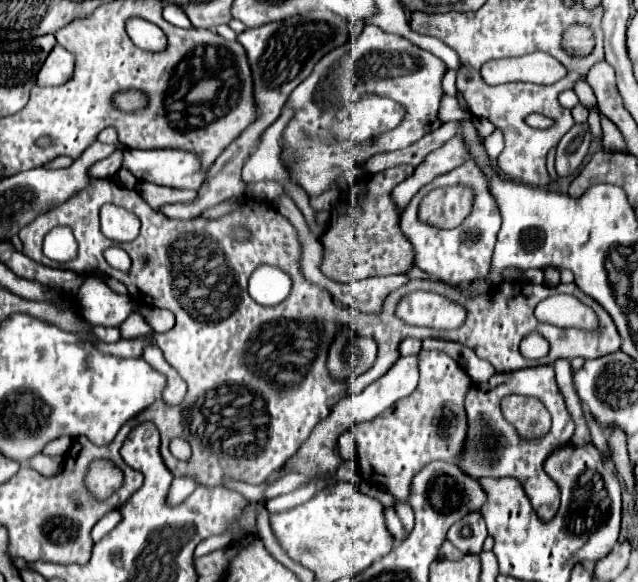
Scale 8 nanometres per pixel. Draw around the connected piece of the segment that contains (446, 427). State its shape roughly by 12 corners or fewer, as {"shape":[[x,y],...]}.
{"shape":[[418,352],[414,394],[352,430],[362,479],[396,498],[464,452],[472,388],[450,356]]}

